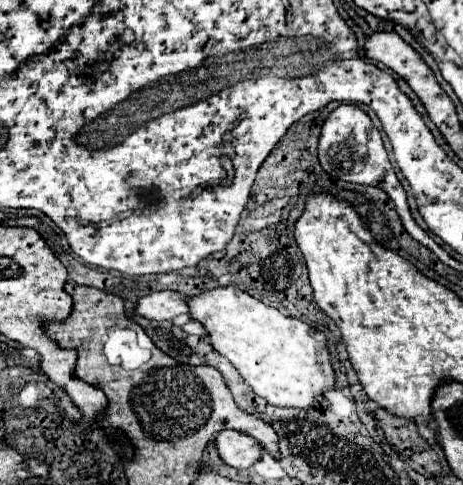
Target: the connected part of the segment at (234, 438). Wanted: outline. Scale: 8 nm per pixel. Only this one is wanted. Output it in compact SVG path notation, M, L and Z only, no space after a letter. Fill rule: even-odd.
M221 431L215 443L221 459L235 469L251 467L263 453L263 445L241 431Z

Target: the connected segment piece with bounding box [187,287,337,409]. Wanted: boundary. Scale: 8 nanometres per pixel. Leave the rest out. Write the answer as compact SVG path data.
M217 287L197 297L189 297L187 301L189 301L191 317L199 321L211 335L213 349L219 351L223 357L227 357L233 363L233 367L239 371L239 375L245 379L245 383L267 403L275 407L309 409L317 397L337 387L331 353L325 341L319 339L319 329L309 327L301 319L287 317L281 311L263 305L261 301L253 299L251 295L243 293L237 287Z

